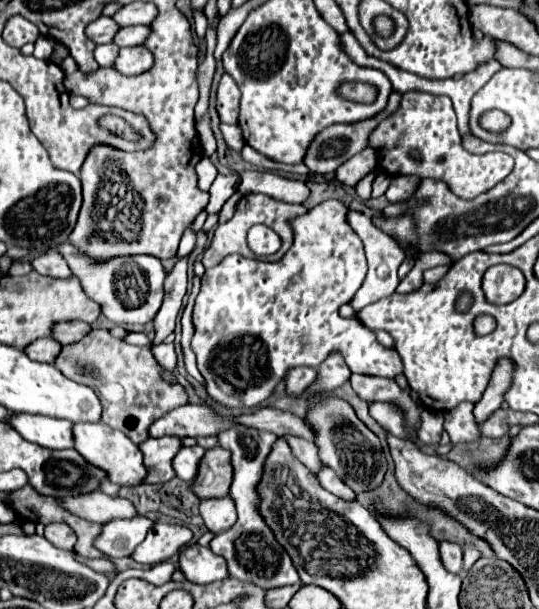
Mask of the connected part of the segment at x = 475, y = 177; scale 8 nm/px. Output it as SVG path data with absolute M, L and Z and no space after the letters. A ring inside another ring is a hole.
M413 91L404 93L399 109L371 131L369 147L377 153L377 167L381 171L389 175L419 175L445 179L451 185L453 193L465 193L465 199L473 199L489 191L513 170L514 159L510 155L503 152L471 154L462 147L461 141L451 99L448 96ZM411 149L419 151L419 163L409 159ZM385 163L391 163L393 167L383 167Z

